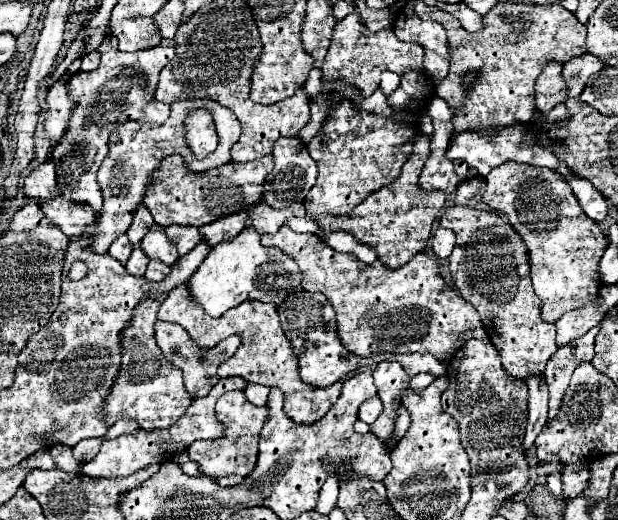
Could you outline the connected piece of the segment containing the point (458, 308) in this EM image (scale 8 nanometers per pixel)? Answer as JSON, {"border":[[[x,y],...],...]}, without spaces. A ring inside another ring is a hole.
{"border":[[[288,227],[274,235],[264,235],[262,243],[280,247],[296,259],[304,273],[302,287],[306,291],[322,291],[328,297],[336,311],[338,335],[344,347],[358,357],[388,351],[430,353],[438,361],[446,361],[466,331],[482,327],[478,311],[444,283],[438,259],[426,251],[414,255],[406,265],[390,269],[380,259],[366,265],[350,253],[328,247],[318,235],[294,233]]]}

